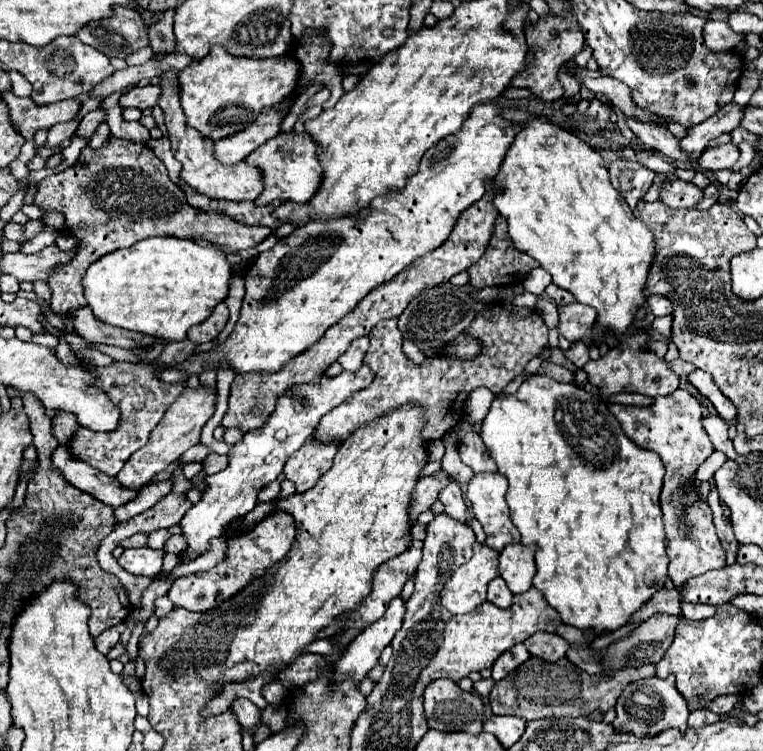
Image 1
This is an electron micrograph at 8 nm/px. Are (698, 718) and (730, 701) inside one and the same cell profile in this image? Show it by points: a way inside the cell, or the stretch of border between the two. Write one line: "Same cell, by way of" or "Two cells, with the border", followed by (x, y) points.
Two cells, with the border (706, 707), (708, 710), (711, 710), (712, 712), (715, 712), (716, 714), (723, 716)

